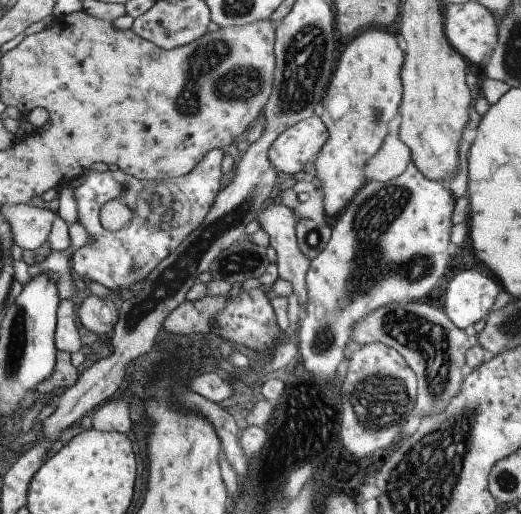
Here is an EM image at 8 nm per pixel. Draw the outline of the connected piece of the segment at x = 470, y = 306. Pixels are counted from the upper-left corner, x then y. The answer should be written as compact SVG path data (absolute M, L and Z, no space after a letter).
M464 269L448 281L444 289L444 313L456 325L456 329L466 329L480 321L494 303L494 297L502 287L482 269Z

